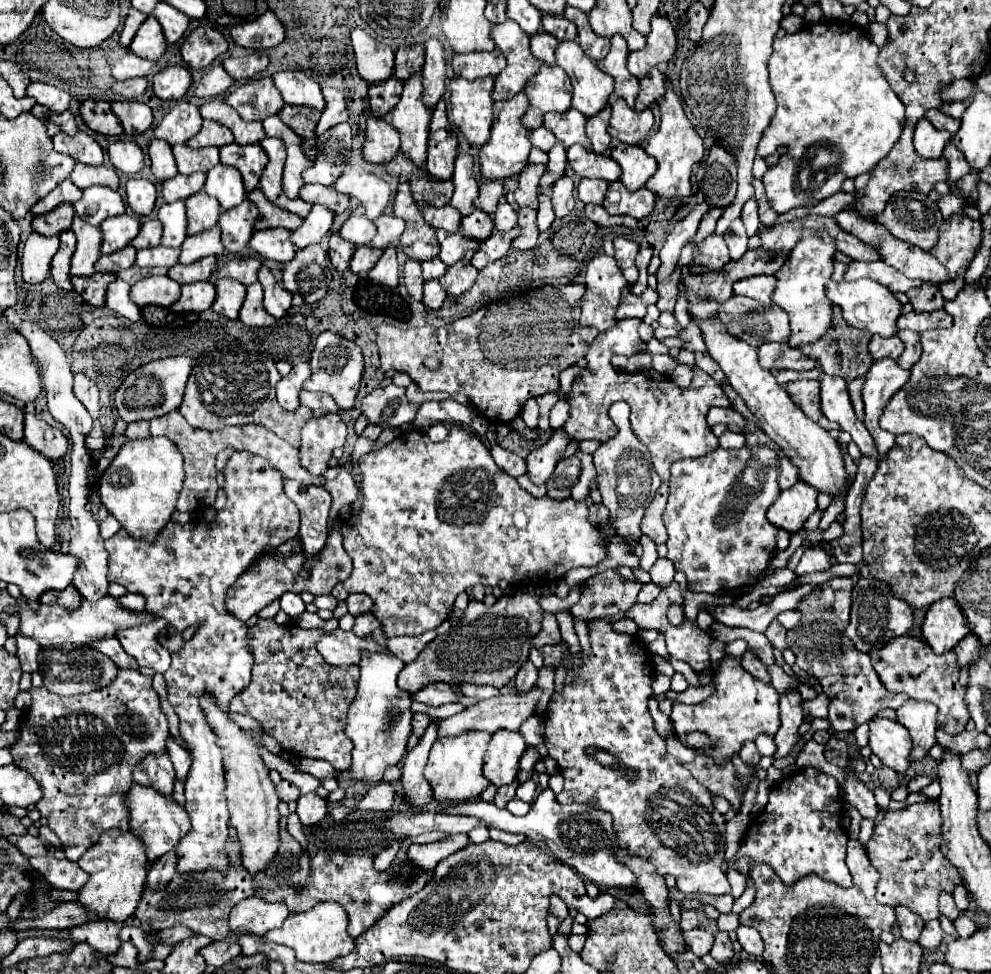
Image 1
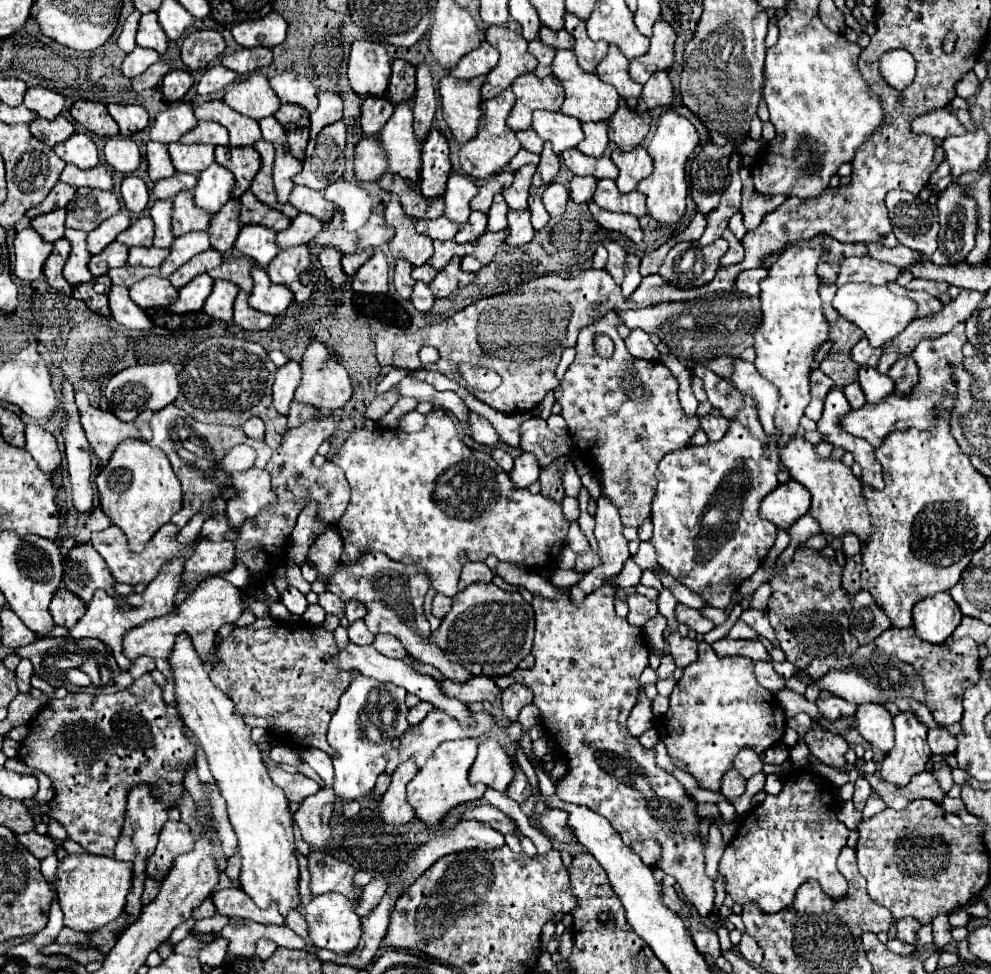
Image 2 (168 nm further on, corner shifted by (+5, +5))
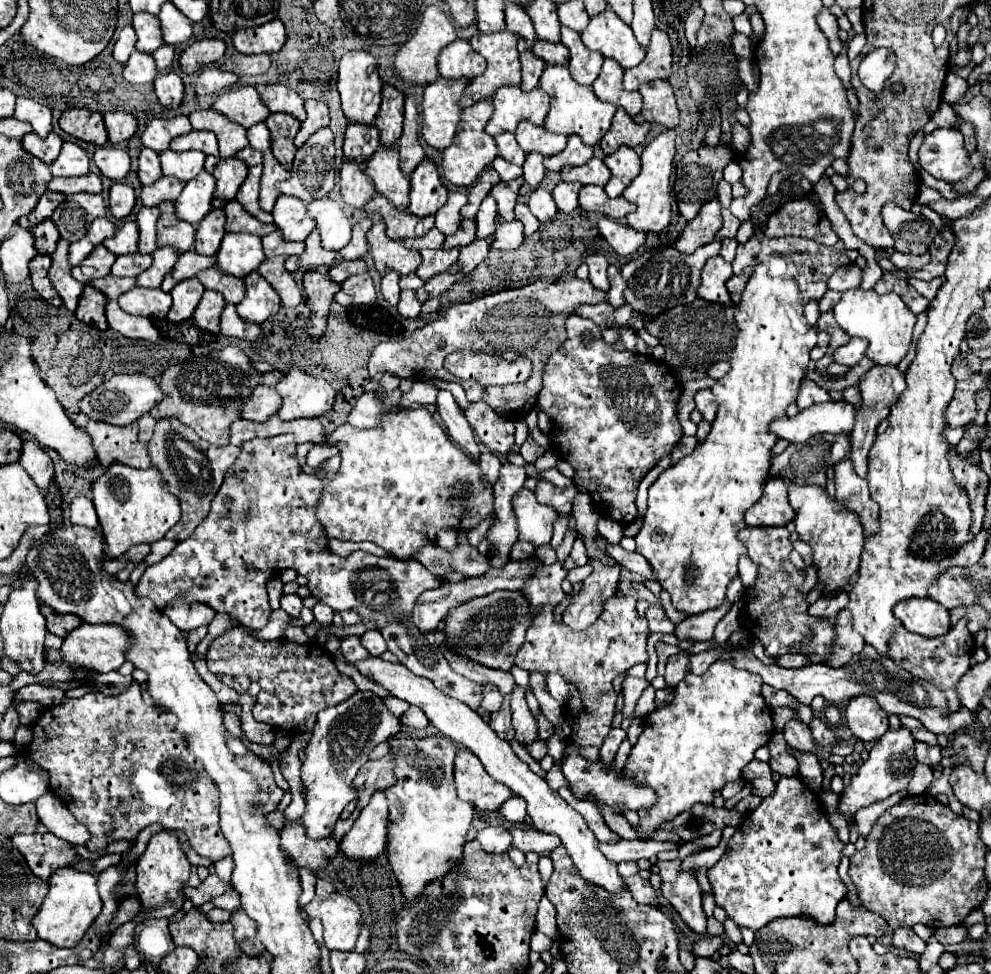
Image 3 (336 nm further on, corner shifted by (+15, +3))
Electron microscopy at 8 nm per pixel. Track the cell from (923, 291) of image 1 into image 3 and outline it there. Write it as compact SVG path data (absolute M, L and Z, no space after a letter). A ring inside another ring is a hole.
M937 277L933 281L919 281L919 279L909 279L909 283L923 295L927 297L929 301L935 297L935 293L939 291L939 287L943 285L943 277Z

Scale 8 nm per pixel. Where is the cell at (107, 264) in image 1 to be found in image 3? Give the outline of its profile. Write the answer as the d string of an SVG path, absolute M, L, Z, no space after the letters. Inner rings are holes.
M97 245L77 267L73 267L73 277L81 283L89 283L91 279L105 277L111 273L111 265L115 263L115 255L109 253L103 245Z

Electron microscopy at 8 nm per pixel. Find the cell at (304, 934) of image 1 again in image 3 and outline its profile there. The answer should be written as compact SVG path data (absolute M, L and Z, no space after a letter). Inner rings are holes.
M331 893L329 897L315 897L305 913L319 917L323 923L323 939L329 951L353 951L363 923L363 911L357 901L347 895Z

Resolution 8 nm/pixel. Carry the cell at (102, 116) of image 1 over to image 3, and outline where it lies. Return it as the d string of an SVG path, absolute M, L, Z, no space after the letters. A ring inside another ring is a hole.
M67 109L59 119L59 127L75 139L91 145L107 145L107 129L101 113L91 113L87 109Z

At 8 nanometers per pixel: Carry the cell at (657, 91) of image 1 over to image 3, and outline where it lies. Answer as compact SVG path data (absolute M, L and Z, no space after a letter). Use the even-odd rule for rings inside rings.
M653 81L639 87L639 93L643 95L643 111L635 117L639 123L659 123L667 129L675 129L679 125L679 109L675 103L673 87L669 81Z

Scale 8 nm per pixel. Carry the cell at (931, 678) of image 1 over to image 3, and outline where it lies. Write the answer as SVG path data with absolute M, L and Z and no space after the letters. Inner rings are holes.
M965 617L959 619L959 623L955 627L951 627L951 631L947 635L941 635L941 637L933 637L933 639L921 637L921 635L915 635L915 633L907 631L901 625L895 631L893 639L889 641L889 655L891 655L891 659L899 667L903 667L905 671L909 671L913 677L919 677L923 681L929 681L929 683L937 685L945 693L951 711L957 711L959 705L961 705L959 699L957 699L955 685L967 673L973 649L975 649L975 639L973 639L973 635L967 629L967 619Z

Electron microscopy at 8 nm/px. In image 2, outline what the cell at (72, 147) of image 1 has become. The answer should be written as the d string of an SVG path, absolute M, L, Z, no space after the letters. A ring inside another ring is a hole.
M73 133L71 139L55 145L53 151L65 163L73 163L79 169L91 169L91 167L95 167L99 163L97 147L95 147L93 139L89 135L83 135L83 133Z

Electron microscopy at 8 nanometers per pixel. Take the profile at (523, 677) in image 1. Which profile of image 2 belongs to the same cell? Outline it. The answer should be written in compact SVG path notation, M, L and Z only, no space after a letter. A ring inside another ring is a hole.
M513 683L509 685L503 693L501 693L501 699L503 699L503 713L505 717L509 717L511 721L517 721L517 715L519 711L525 707L525 705L531 705L533 703L533 695L531 695L531 689L523 683Z

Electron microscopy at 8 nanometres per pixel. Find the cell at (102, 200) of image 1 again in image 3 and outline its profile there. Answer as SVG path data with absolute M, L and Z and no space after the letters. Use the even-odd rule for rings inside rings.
M73 193L65 197L65 201L55 209L51 219L57 225L61 237L73 243L87 233L93 219L105 217L105 213L107 209L101 195Z

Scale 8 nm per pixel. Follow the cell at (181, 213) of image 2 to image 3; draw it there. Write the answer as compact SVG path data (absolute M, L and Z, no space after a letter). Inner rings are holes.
M163 201L157 205L161 215L157 221L157 247L177 247L179 253L185 253L195 243L195 227L175 217L175 205Z

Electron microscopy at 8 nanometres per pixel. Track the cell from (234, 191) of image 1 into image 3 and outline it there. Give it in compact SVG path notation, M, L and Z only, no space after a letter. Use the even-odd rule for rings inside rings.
M201 171L195 179L187 181L181 195L175 201L175 215L181 221L197 225L209 211L215 191L215 177Z

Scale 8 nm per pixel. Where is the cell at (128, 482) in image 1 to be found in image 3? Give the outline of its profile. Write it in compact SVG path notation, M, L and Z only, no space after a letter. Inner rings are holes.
M113 463L93 483L93 505L99 517L99 525L105 537L105 555L117 559L127 553L129 547L139 543L153 543L163 539L165 533L179 521L179 501L165 491L161 473L155 467L145 471Z

